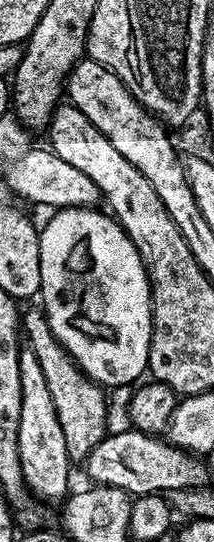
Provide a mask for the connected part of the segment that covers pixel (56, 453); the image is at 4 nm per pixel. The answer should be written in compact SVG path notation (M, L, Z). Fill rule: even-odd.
M31 349L21 350L18 369L22 393L22 413L18 417L18 457L22 465L24 484L28 486L33 496L41 500L42 498L63 500L70 491L68 488L70 460L66 449L66 433L62 433L62 425L54 409L54 397L50 397L46 377L42 374L42 365L38 365L38 357L34 357Z

